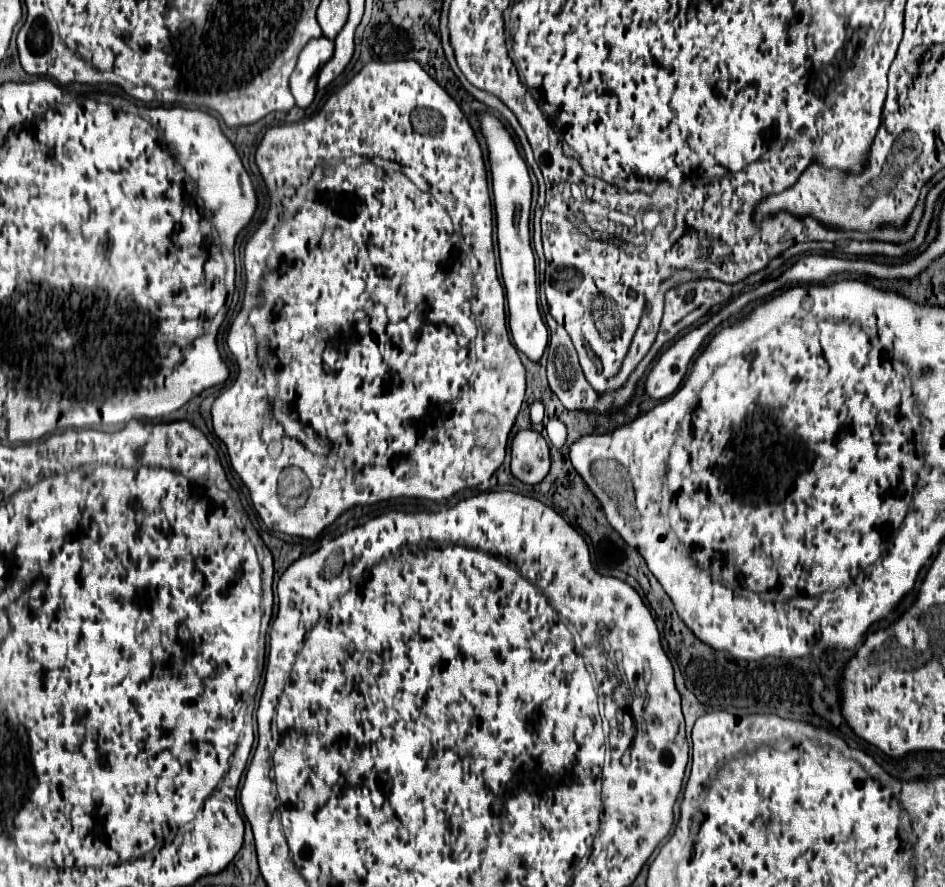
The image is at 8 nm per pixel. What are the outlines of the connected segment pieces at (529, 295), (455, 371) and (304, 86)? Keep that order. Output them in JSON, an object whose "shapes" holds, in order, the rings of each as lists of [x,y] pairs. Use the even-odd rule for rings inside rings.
{"shapes":[[[[490,112],[478,114],[480,130],[488,146],[488,164],[492,176],[492,196],[496,208],[496,234],[500,246],[500,262],[502,262],[502,278],[506,288],[508,312],[510,312],[510,330],[518,350],[522,350],[528,360],[540,362],[546,350],[546,324],[542,322],[538,308],[538,288],[536,288],[536,270],[534,270],[534,251],[531,244],[530,210],[532,201],[532,182],[528,176],[528,166],[524,158],[518,154],[518,148],[504,128],[504,124]]],[[[373,60],[373,61],[371,61],[371,62],[368,62],[368,64],[366,64],[366,66],[364,66],[364,68],[362,68],[362,70],[360,70],[360,72],[358,72],[358,74],[356,74],[356,76],[354,76],[354,78],[352,78],[352,80],[350,80],[350,82],[348,82],[348,84],[346,84],[346,86],[344,86],[344,88],[340,88],[340,90],[338,90],[338,92],[334,92],[334,94],[332,94],[332,96],[330,96],[330,98],[328,98],[328,100],[326,100],[326,104],[324,104],[324,106],[322,106],[322,110],[320,110],[320,112],[318,112],[318,114],[316,114],[316,116],[312,116],[312,118],[310,118],[310,120],[306,120],[306,122],[294,122],[294,124],[280,124],[280,126],[270,126],[270,128],[268,128],[268,130],[266,130],[266,134],[264,134],[264,136],[262,136],[262,140],[260,140],[260,144],[258,144],[258,148],[256,148],[256,166],[258,166],[258,170],[260,170],[260,174],[262,174],[262,178],[264,178],[264,182],[266,182],[266,186],[268,186],[268,192],[270,192],[270,210],[268,210],[268,214],[266,214],[266,217],[265,217],[265,219],[264,219],[264,220],[263,220],[263,222],[262,222],[262,224],[261,224],[261,226],[260,226],[260,228],[258,228],[258,230],[256,230],[256,232],[254,232],[254,234],[252,234],[252,236],[250,236],[250,238],[248,238],[248,242],[246,242],[246,250],[244,250],[244,268],[245,268],[245,274],[246,274],[246,278],[247,278],[247,279],[246,279],[246,290],[245,290],[245,295],[244,295],[244,299],[243,299],[243,302],[242,302],[242,309],[241,309],[241,311],[240,311],[240,312],[242,312],[242,310],[246,310],[246,312],[248,312],[248,315],[249,315],[249,312],[250,312],[250,311],[251,311],[251,310],[252,310],[252,309],[254,309],[254,308],[256,308],[256,307],[257,307],[257,306],[258,306],[258,308],[260,308],[260,310],[262,310],[262,312],[264,312],[264,314],[268,314],[268,318],[264,318],[264,320],[262,320],[262,325],[261,325],[261,326],[260,326],[260,328],[252,328],[252,332],[254,332],[254,340],[256,340],[256,345],[257,345],[257,344],[268,344],[268,345],[269,345],[269,344],[271,344],[271,341],[270,341],[270,339],[269,339],[269,337],[270,337],[270,336],[272,336],[272,345],[270,345],[270,346],[274,346],[274,350],[273,350],[273,348],[272,348],[272,347],[271,347],[271,349],[270,349],[270,348],[269,348],[269,349],[268,349],[268,351],[269,351],[269,352],[272,352],[272,351],[274,351],[274,356],[276,356],[276,358],[278,358],[278,360],[280,360],[280,369],[279,369],[279,370],[278,370],[278,373],[277,373],[277,393],[276,393],[276,396],[275,396],[275,398],[274,398],[274,399],[275,399],[275,400],[277,400],[277,401],[281,401],[281,402],[283,402],[283,403],[285,403],[285,404],[289,404],[289,405],[290,405],[290,407],[291,407],[291,404],[292,404],[292,407],[291,407],[291,408],[290,408],[290,409],[291,409],[291,410],[292,410],[292,412],[293,412],[293,414],[295,414],[295,416],[297,416],[297,417],[298,417],[298,418],[299,418],[299,420],[300,420],[300,421],[301,421],[301,423],[302,423],[302,424],[303,424],[303,425],[305,425],[305,427],[306,427],[306,428],[307,428],[307,427],[310,427],[310,428],[312,428],[312,430],[314,430],[314,432],[316,432],[316,434],[318,434],[318,438],[320,438],[320,444],[322,444],[322,446],[326,446],[326,448],[324,448],[324,454],[322,454],[322,456],[316,456],[316,454],[312,454],[312,452],[308,452],[308,450],[306,450],[306,448],[304,448],[304,446],[302,446],[302,444],[300,444],[300,442],[298,442],[298,440],[294,440],[294,438],[288,438],[288,436],[286,436],[286,434],[284,434],[284,430],[282,430],[282,426],[280,426],[280,424],[278,424],[278,422],[276,422],[276,420],[274,420],[274,418],[272,418],[272,414],[270,414],[270,402],[268,402],[268,398],[266,398],[266,390],[264,390],[264,374],[262,374],[262,370],[260,370],[260,366],[258,366],[258,362],[256,362],[256,354],[254,354],[254,352],[256,352],[256,350],[250,350],[250,348],[256,348],[256,346],[254,346],[254,342],[248,342],[248,348],[244,348],[244,350],[238,350],[238,352],[234,352],[234,350],[232,350],[232,352],[231,352],[231,354],[232,354],[232,356],[233,356],[233,358],[234,358],[234,359],[235,359],[235,360],[236,360],[236,363],[237,363],[237,365],[238,365],[238,368],[240,368],[240,370],[238,370],[238,376],[236,376],[236,380],[234,380],[234,382],[232,382],[232,384],[230,384],[230,386],[228,386],[228,388],[226,388],[226,390],[224,390],[224,392],[222,392],[222,394],[220,394],[220,396],[218,396],[218,398],[216,398],[216,400],[214,400],[214,404],[212,404],[212,410],[210,410],[210,414],[212,414],[212,426],[214,426],[214,432],[216,432],[216,436],[218,436],[218,438],[220,438],[220,440],[222,440],[222,442],[224,442],[224,444],[226,444],[226,448],[228,448],[228,456],[230,456],[230,464],[232,464],[232,468],[234,468],[234,470],[236,470],[236,474],[238,474],[238,476],[240,476],[240,480],[242,480],[242,482],[244,482],[244,486],[246,486],[246,488],[248,488],[248,490],[250,490],[250,498],[252,498],[252,504],[254,504],[254,510],[256,510],[256,512],[258,512],[258,516],[260,516],[260,518],[262,518],[262,522],[264,522],[264,524],[266,524],[266,528],[268,528],[268,530],[272,530],[272,532],[282,532],[282,534],[288,534],[288,536],[296,536],[296,538],[306,538],[306,540],[312,540],[312,538],[316,538],[316,536],[318,536],[318,534],[320,534],[320,532],[322,532],[322,530],[324,530],[324,528],[326,528],[326,526],[330,526],[330,524],[332,524],[332,522],[334,522],[334,520],[336,520],[336,518],[338,518],[338,516],[340,516],[340,514],[342,514],[342,512],[346,512],[346,510],[350,510],[350,508],[354,508],[354,506],[370,506],[370,504],[376,504],[376,502],[382,502],[382,500],[390,500],[390,498],[424,498],[424,500],[432,500],[432,501],[436,501],[436,502],[446,502],[446,501],[448,501],[448,498],[451,498],[451,497],[452,497],[452,496],[454,496],[454,494],[456,494],[456,492],[460,492],[460,490],[464,490],[464,489],[469,489],[469,488],[471,488],[471,489],[472,489],[472,488],[473,488],[473,489],[475,489],[475,488],[477,488],[477,487],[478,487],[478,486],[479,486],[479,485],[481,485],[481,484],[482,484],[482,482],[486,482],[486,480],[490,480],[490,478],[492,478],[492,474],[494,474],[494,472],[496,472],[496,470],[498,470],[498,468],[500,468],[500,466],[502,466],[502,462],[504,462],[504,458],[506,458],[506,444],[508,444],[508,436],[510,436],[510,432],[512,432],[512,426],[514,426],[514,422],[516,422],[516,416],[518,416],[518,412],[520,412],[520,406],[522,406],[522,400],[524,400],[524,390],[526,390],[526,376],[524,376],[524,366],[522,366],[522,362],[520,362],[520,358],[518,358],[518,350],[516,350],[516,348],[514,348],[514,346],[512,346],[512,342],[510,342],[510,338],[508,338],[508,330],[506,330],[506,322],[504,322],[504,290],[502,290],[502,286],[500,286],[500,282],[498,282],[498,276],[496,276],[496,260],[494,260],[494,248],[492,248],[492,202],[490,202],[490,194],[488,194],[488,182],[486,182],[486,168],[484,168],[484,160],[482,160],[482,150],[480,150],[480,144],[478,144],[478,140],[476,140],[476,136],[474,136],[474,130],[472,130],[472,128],[470,128],[470,124],[468,124],[468,120],[466,120],[466,116],[464,116],[464,114],[462,114],[462,110],[460,110],[460,108],[458,108],[458,104],[456,104],[456,102],[454,102],[454,98],[452,98],[452,96],[450,96],[450,94],[448,94],[448,92],[446,92],[446,90],[444,90],[444,88],[442,88],[442,86],[440,86],[440,84],[438,84],[438,82],[436,82],[436,80],[434,80],[434,78],[430,78],[430,76],[428,76],[428,74],[426,74],[426,72],[424,72],[424,70],[422,70],[422,66],[420,66],[420,64],[418,64],[418,62],[414,62],[414,60],[393,60],[393,61],[387,61],[387,62],[384,62],[384,61],[381,61],[381,60]],[[352,154],[360,154],[360,156],[366,156],[366,162],[364,162],[364,164],[360,164],[360,166],[358,166],[358,168],[352,168],[352,166],[348,166],[348,164],[347,164],[347,163],[346,163],[346,160],[348,160],[348,159],[349,159],[349,158],[347,158],[347,159],[345,159],[345,160],[343,160],[343,159],[341,159],[341,156],[352,156]],[[326,160],[332,160],[332,161],[331,161],[331,163],[330,163],[330,164],[329,164],[329,165],[328,165],[328,166],[324,166],[324,165],[323,165],[323,164],[322,164],[322,165],[321,165],[321,166],[322,166],[322,169],[323,169],[323,175],[324,175],[324,178],[322,178],[322,182],[320,182],[320,184],[318,184],[318,186],[317,186],[317,187],[318,187],[318,188],[313,188],[313,187],[312,187],[312,185],[311,185],[311,177],[312,177],[312,175],[311,175],[311,176],[310,176],[310,177],[309,177],[309,178],[308,178],[308,177],[305,177],[305,176],[303,176],[303,179],[302,179],[302,184],[301,184],[301,185],[300,185],[300,182],[298,182],[298,178],[302,178],[302,174],[312,174],[312,170],[314,170],[314,166],[316,166],[316,164],[320,164],[320,162],[326,162]],[[294,190],[296,190],[296,192],[295,192],[295,193],[294,193],[294,194],[296,194],[296,193],[298,193],[298,192],[306,192],[306,194],[307,194],[307,202],[306,202],[306,204],[305,204],[305,206],[304,206],[304,207],[303,207],[303,208],[302,208],[302,209],[301,209],[301,210],[300,210],[300,211],[305,211],[305,210],[306,210],[306,212],[300,212],[300,211],[299,211],[299,212],[298,212],[298,214],[294,214],[294,216],[292,216],[292,217],[288,217],[288,216],[286,216],[286,215],[285,215],[285,207],[283,207],[283,205],[282,205],[282,204],[280,204],[280,202],[282,202],[282,198],[284,198],[284,196],[290,196],[290,194],[292,194],[292,192],[294,192]],[[309,191],[310,191],[310,192],[311,192],[311,195],[316,195],[316,196],[314,196],[314,200],[312,200],[312,201],[309,201],[309,198],[308,198],[308,197],[309,197],[309,196],[310,196],[310,195],[309,195],[309,194],[308,194],[308,192],[309,192]],[[460,238],[462,238],[462,242],[464,242],[464,244],[466,244],[466,246],[468,246],[468,248],[470,248],[470,250],[472,250],[472,252],[474,252],[474,256],[476,256],[476,258],[478,258],[478,264],[480,264],[480,268],[478,268],[478,274],[476,274],[476,272],[474,272],[474,270],[472,270],[472,266],[466,266],[466,264],[464,264],[464,260],[462,260],[462,250],[460,250]],[[270,240],[272,240],[272,252],[270,252],[270,256],[268,256],[268,260],[266,260],[266,248],[270,248]],[[486,342],[496,342],[496,348],[490,348],[490,346],[486,346]],[[278,438],[280,438],[280,442],[282,442],[282,452],[280,452],[280,454],[278,454],[278,456],[276,456],[276,458],[274,458],[274,456],[270,456],[270,452],[268,452],[268,446],[270,446],[270,442],[274,442],[274,440],[278,440]],[[288,466],[296,466],[296,468],[300,468],[300,470],[302,470],[302,472],[300,472],[300,470],[294,470],[294,471],[295,471],[295,480],[296,480],[296,482],[306,482],[306,484],[310,484],[310,494],[308,494],[308,500],[306,500],[306,504],[304,504],[304,506],[300,506],[300,508],[294,508],[294,510],[290,510],[290,508],[286,508],[286,506],[284,506],[284,504],[282,504],[282,502],[280,502],[280,496],[278,496],[278,476],[280,476],[280,472],[282,472],[282,470],[284,470],[284,468],[288,468]]],[[[326,36],[314,38],[304,46],[304,50],[298,56],[296,70],[290,76],[290,92],[296,100],[296,106],[300,108],[310,106],[316,94],[316,76],[322,64],[330,60],[332,52],[334,52],[334,42],[328,40]]]]}

